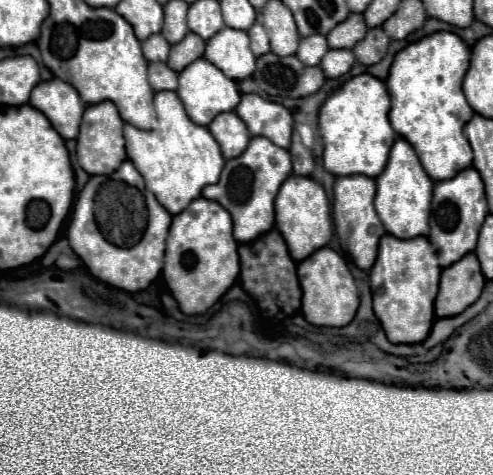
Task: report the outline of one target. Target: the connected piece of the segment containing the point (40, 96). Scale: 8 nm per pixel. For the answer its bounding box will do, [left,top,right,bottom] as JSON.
[30,79,84,139]

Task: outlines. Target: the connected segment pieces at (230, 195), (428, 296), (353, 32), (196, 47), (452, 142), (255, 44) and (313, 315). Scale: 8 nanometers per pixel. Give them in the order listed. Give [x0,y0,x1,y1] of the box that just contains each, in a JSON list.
[[202,137,292,243],[370,235,440,343],[326,13,368,49],[168,33,206,73],[386,31,474,181],[248,23,270,57],[298,247,358,327]]

